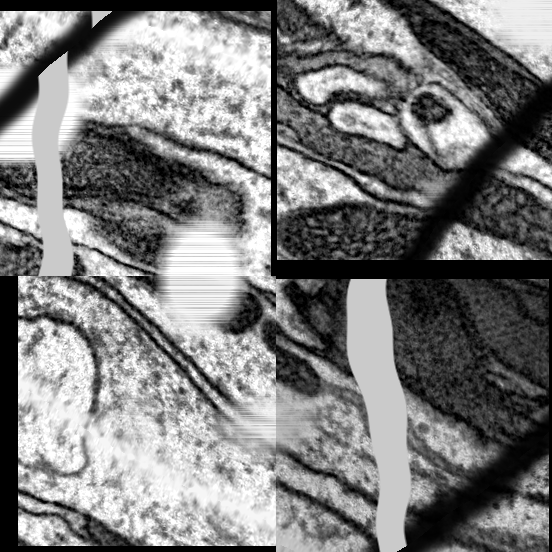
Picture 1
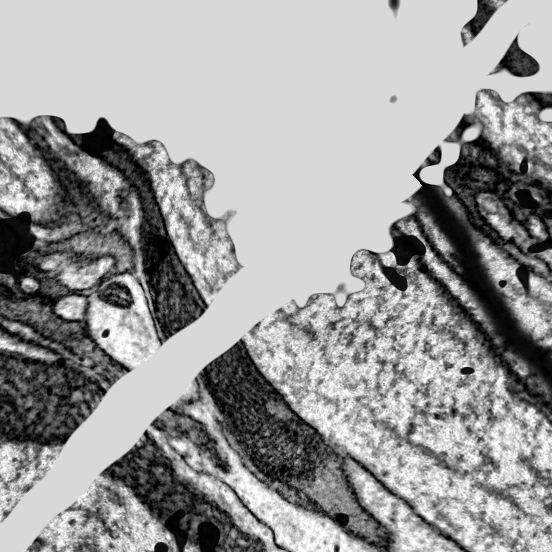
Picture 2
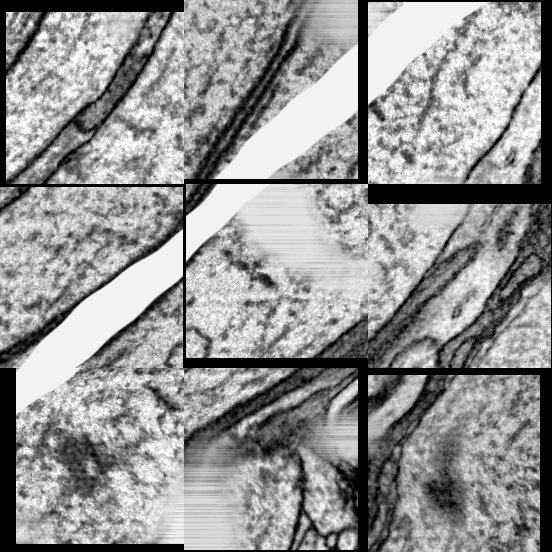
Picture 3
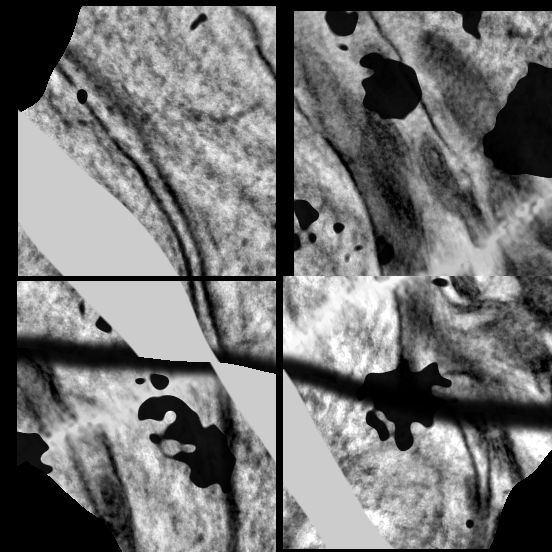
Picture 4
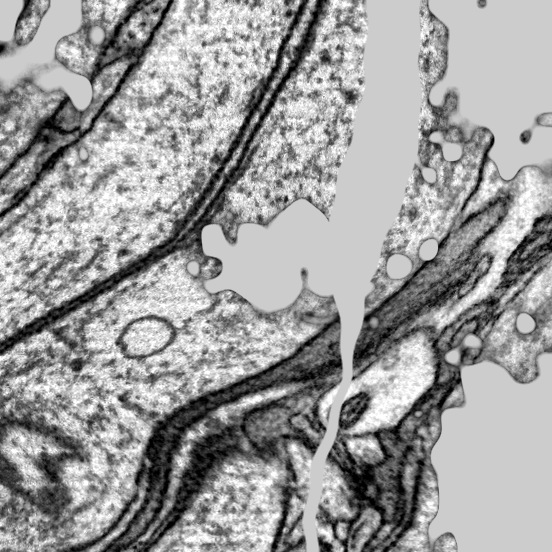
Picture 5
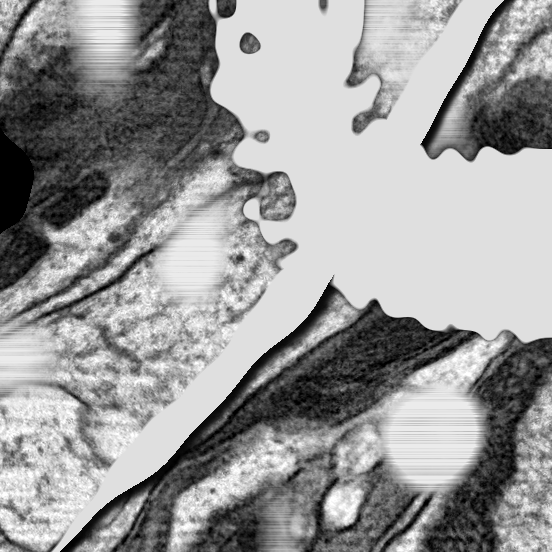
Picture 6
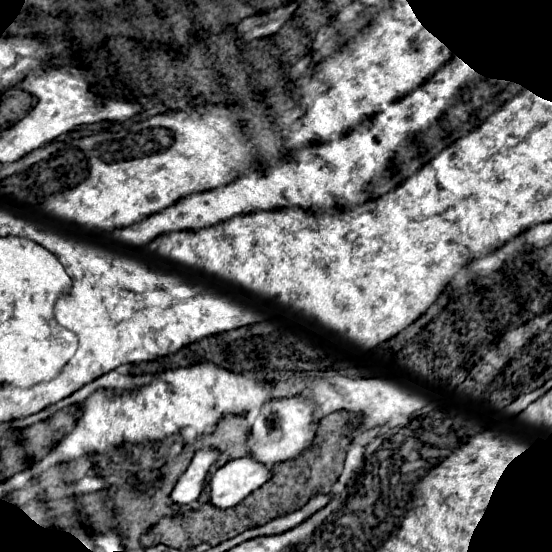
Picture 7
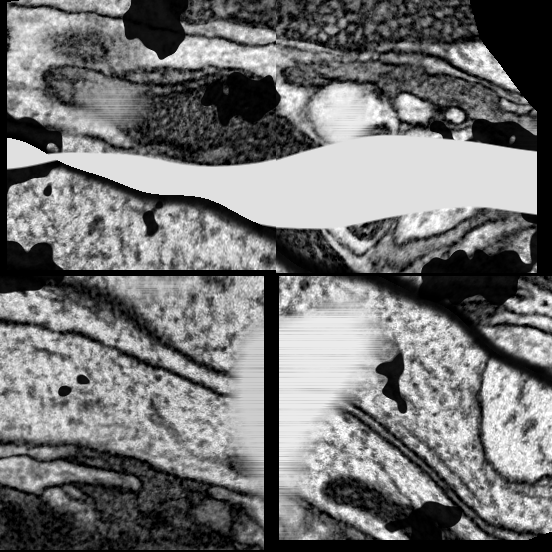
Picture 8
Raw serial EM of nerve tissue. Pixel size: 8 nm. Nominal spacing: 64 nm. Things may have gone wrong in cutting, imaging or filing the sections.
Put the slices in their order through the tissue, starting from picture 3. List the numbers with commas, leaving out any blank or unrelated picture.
3, 5, 4, 2, 8, 1, 7, 6

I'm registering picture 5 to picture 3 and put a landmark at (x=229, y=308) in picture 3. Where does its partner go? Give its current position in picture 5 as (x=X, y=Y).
(x=198, y=301)

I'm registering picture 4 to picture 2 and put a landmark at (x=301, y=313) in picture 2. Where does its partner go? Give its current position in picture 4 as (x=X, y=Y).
(x=320, y=266)

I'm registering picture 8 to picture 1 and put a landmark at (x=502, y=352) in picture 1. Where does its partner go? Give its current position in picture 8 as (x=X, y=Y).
(x=84, y=520)

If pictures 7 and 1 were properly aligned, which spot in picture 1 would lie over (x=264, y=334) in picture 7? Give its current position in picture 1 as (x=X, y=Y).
(x=480, y=50)

